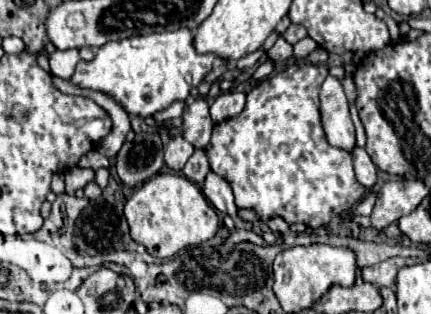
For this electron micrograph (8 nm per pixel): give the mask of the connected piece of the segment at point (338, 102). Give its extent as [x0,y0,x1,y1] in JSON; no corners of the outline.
[320,75,356,151]

